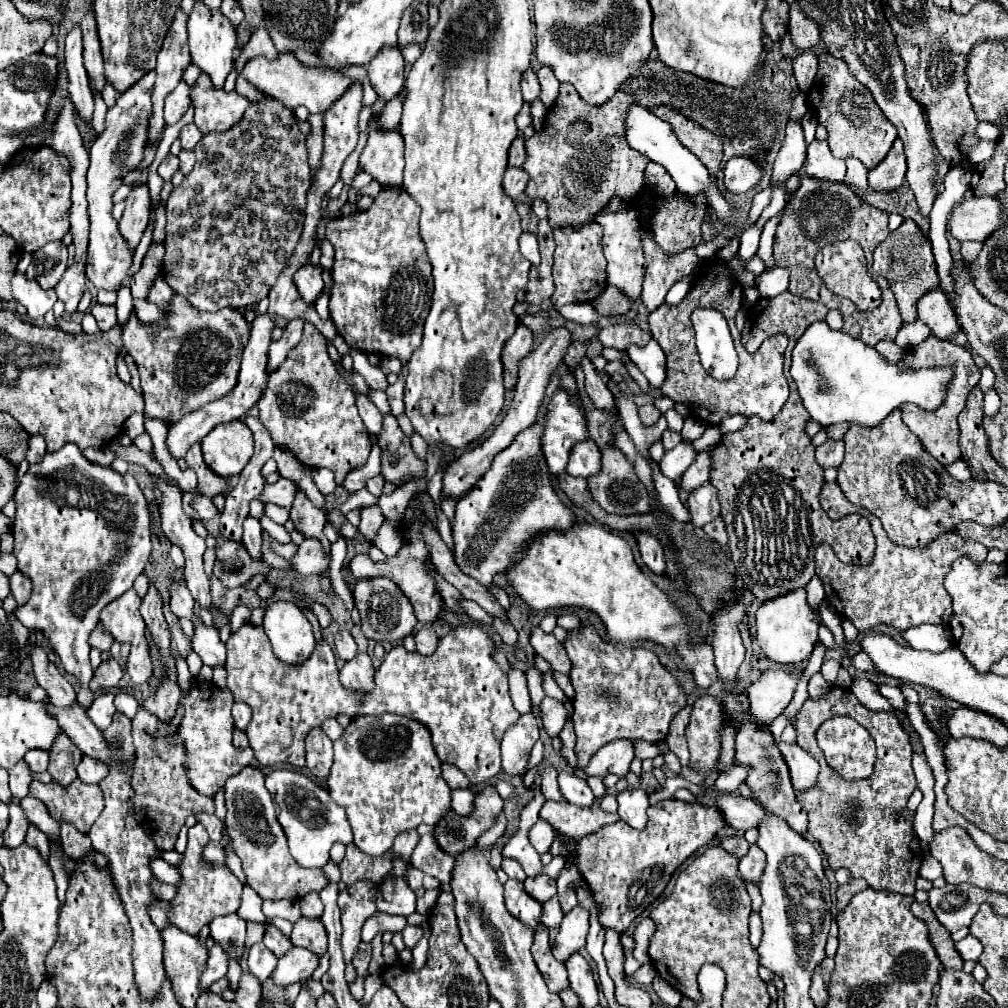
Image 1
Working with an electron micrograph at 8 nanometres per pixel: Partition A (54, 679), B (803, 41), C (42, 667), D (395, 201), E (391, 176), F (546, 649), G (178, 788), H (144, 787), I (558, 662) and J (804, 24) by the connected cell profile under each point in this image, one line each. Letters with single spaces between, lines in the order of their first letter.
A C
B J
D
E
F I
G H

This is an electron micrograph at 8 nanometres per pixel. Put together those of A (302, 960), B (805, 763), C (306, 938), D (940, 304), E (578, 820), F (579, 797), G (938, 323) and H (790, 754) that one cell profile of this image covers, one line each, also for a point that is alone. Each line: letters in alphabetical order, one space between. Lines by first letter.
A
B H
C
D G
E
F

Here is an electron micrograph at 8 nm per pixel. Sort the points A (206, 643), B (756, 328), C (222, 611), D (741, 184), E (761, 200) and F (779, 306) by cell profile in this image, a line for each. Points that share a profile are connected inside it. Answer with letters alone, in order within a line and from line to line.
A
B F
C
D
E

